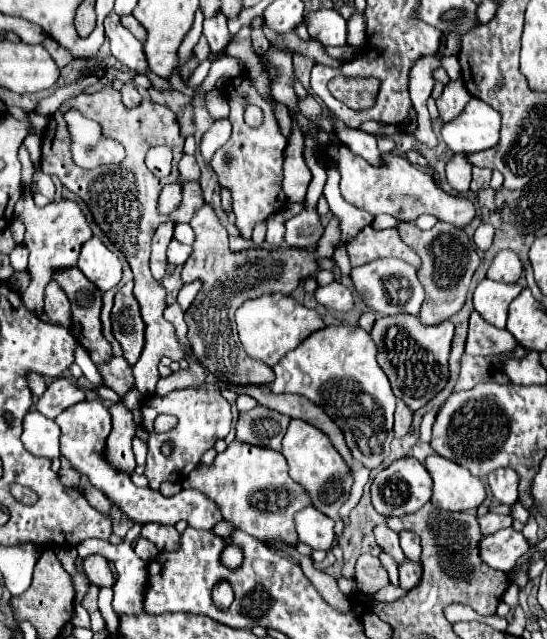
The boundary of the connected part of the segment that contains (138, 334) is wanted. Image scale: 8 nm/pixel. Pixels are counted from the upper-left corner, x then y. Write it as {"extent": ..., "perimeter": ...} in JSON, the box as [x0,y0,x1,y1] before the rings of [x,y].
{"extent":[111,282,145,366],"perimeter":[[[127,282],[117,294],[111,312],[113,336],[123,348],[123,358],[133,366],[145,346],[145,322],[133,296],[133,282]]]}

